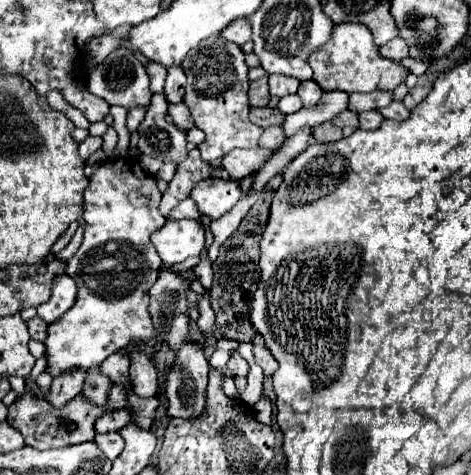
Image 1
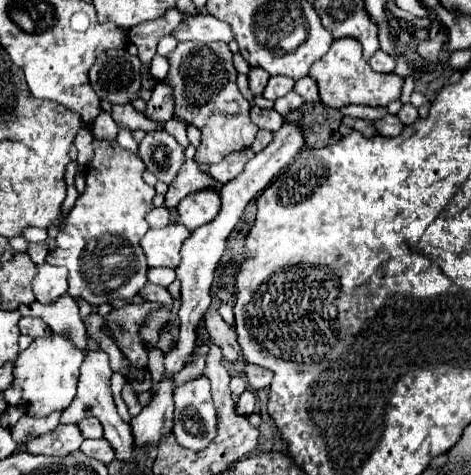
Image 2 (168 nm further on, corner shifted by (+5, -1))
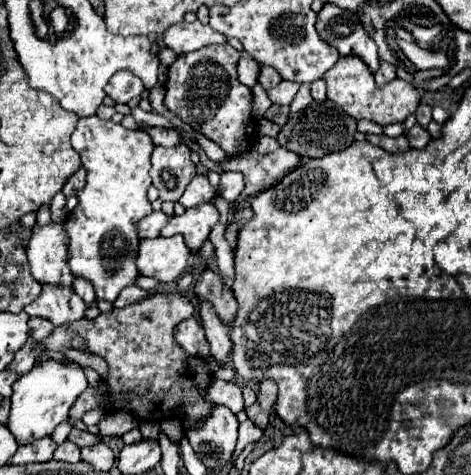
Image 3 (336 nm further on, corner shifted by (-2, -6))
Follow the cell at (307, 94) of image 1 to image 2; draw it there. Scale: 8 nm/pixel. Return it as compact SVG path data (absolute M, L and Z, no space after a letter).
M303 77L295 83L295 91L305 99L305 101L319 101L317 93L317 83L311 77Z

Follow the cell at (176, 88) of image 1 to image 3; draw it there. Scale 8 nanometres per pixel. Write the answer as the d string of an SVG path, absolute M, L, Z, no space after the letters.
M150 126L148 128L148 134L152 138L154 144L158 146L174 146L174 144L180 144L180 134L172 128L158 128L158 126Z

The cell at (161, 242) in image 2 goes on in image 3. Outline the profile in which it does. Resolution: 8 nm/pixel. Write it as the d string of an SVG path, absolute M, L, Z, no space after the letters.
M180 234L170 238L146 238L140 242L136 264L142 276L158 278L160 282L172 282L184 274L190 258L190 248Z

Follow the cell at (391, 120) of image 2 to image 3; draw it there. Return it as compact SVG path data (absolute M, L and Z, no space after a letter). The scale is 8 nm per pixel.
M414 124L414 126L406 132L406 138L410 140L410 146L412 146L412 148L424 148L426 142L430 140L430 134L426 132L426 128Z

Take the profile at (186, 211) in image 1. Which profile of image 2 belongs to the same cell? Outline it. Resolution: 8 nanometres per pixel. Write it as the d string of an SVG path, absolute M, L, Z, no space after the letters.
M153 207L145 219L151 227L165 227L165 225L169 225L169 211L167 211L167 207Z

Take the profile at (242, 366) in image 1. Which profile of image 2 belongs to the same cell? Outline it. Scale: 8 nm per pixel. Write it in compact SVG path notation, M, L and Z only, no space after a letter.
M209 309L203 315L203 321L205 321L209 335L213 337L213 343L217 347L221 347L223 359L227 359L229 363L235 363L239 359L239 343L237 343L237 335L235 335L233 327L223 321L223 317L217 313L217 309Z

